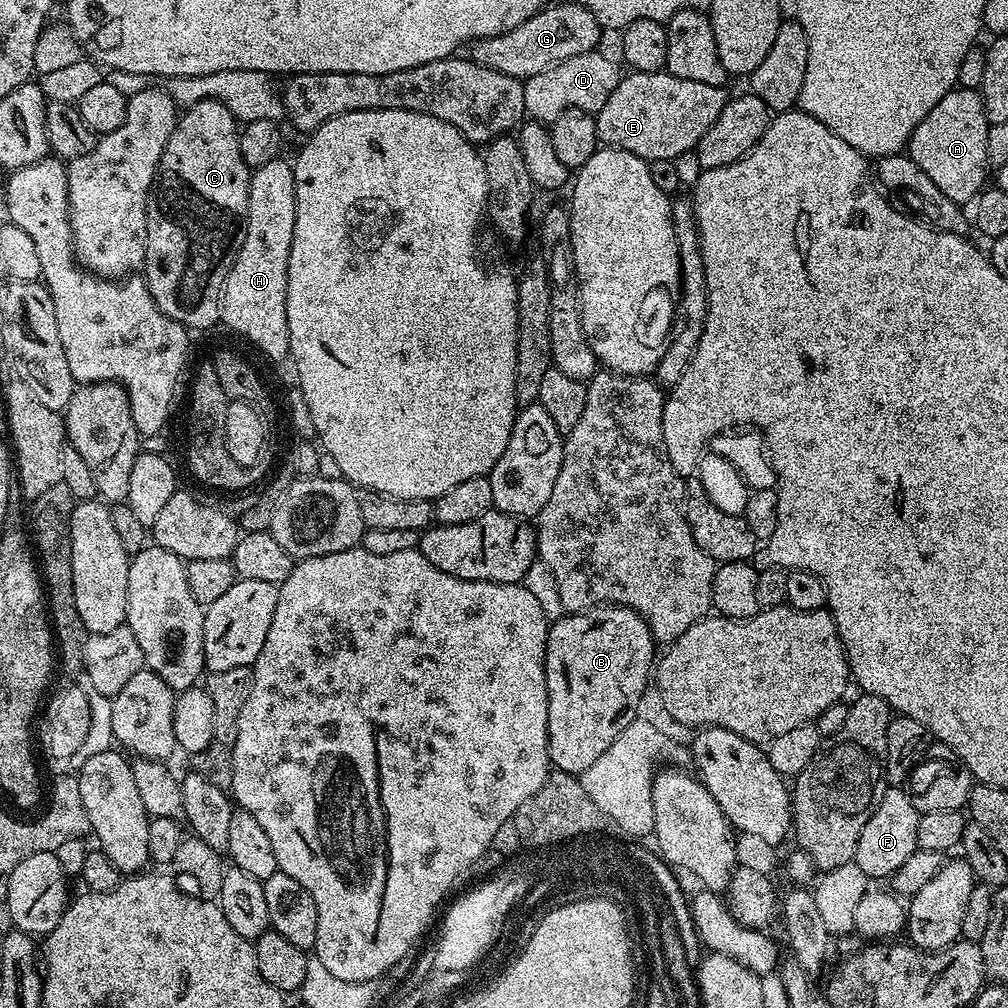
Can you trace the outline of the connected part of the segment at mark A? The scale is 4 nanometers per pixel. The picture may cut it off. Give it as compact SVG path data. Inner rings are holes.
M975 88L952 89L918 122L914 134L908 140L906 155L954 202L964 206L975 201L990 180L988 158L988 129L984 100Z

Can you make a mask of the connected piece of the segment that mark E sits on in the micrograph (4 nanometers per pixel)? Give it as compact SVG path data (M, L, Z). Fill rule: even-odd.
M667 70L663 72L634 72L621 75L614 94L606 98L606 106L594 113L600 144L606 148L626 150L649 162L674 162L682 154L693 151L730 96L724 88L706 86L706 82L690 82Z

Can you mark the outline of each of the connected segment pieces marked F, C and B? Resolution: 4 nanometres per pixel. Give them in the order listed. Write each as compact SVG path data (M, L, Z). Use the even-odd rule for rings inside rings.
M885 787L882 802L878 802L874 814L870 814L870 822L866 822L866 826L862 826L862 834L858 834L854 863L862 870L862 874L876 881L883 876L884 879L891 878L896 873L898 866L902 866L902 862L906 862L906 858L910 858L910 854L917 850L920 814L903 787Z
M199 100L197 104L191 105L188 112L179 117L176 121L176 129L170 134L170 138L164 147L164 153L160 159L160 165L156 168L156 179L152 182L152 190L148 198L148 221L146 222L146 254L142 265L142 275L148 284L150 294L154 302L170 318L184 325L189 330L195 328L212 328L222 320L222 297L224 294L224 283L228 272L236 260L238 250L246 238L246 226L248 225L248 182L250 169L248 163L242 158L240 149L240 128L234 114L222 106L217 100Z
M598 604L594 608L587 608L584 612L565 614L558 620L551 621L546 642L546 654L544 655L544 669L546 670L546 690L548 691L548 759L551 767L557 772L570 772L583 774L587 768L594 766L594 761L603 754L610 742L630 726L630 722L637 719L640 708L640 699L644 691L650 688L650 677L654 672L654 657L657 655L658 645L652 637L650 626L632 608L626 608L622 604Z

